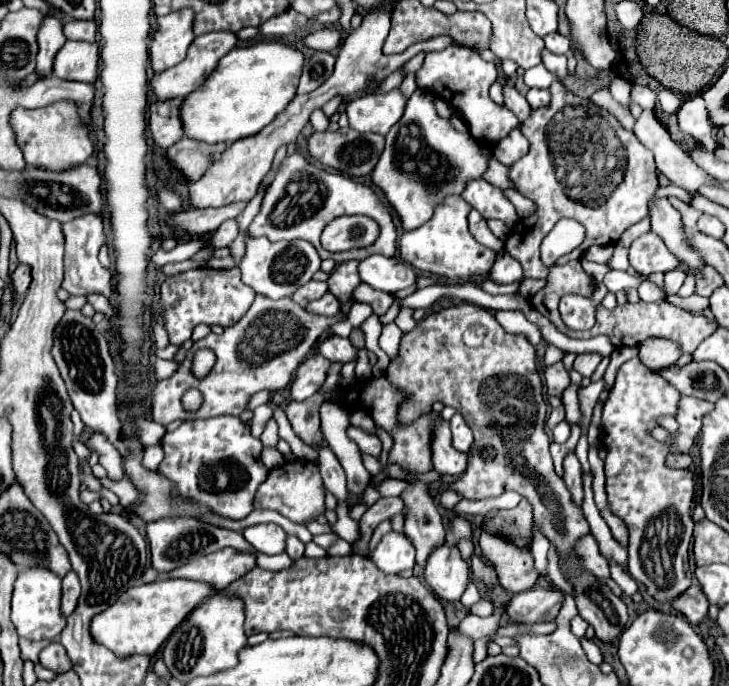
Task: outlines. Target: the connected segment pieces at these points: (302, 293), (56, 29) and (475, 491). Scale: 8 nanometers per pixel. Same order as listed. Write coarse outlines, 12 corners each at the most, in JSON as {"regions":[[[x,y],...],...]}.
{"regions":[[[309,281],[291,297],[305,307],[327,293],[327,283]],[[47,15],[41,21],[37,43],[37,73],[47,77],[53,57],[65,43],[63,23]],[[463,303],[401,337],[385,375],[475,435],[465,499],[521,493],[601,641],[627,607],[583,571],[583,511],[551,467],[537,351]]]}

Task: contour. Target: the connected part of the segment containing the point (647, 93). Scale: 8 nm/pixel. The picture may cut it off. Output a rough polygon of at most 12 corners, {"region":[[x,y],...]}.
{"region":[[631,85],[631,99],[653,109],[657,93],[649,87]]}

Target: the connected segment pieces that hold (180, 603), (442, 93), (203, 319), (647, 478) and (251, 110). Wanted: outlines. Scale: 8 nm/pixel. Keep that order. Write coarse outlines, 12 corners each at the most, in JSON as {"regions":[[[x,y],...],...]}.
{"regions":[[[157,579],[89,623],[119,659],[155,655],[211,585]],[[461,45],[429,51],[417,85],[457,109],[480,143],[519,121],[489,97],[497,65]],[[238,267],[191,269],[161,285],[173,345],[195,325],[235,325],[255,293]],[[637,357],[603,405],[605,491],[629,575],[691,585],[695,481],[651,431],[681,393]],[[231,49],[183,99],[185,137],[233,143],[295,97],[303,53]]]}

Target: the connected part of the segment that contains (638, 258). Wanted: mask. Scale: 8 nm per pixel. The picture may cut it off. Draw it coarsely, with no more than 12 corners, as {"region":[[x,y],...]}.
{"region":[[655,233],[631,243],[629,263],[641,275],[679,267]]}

